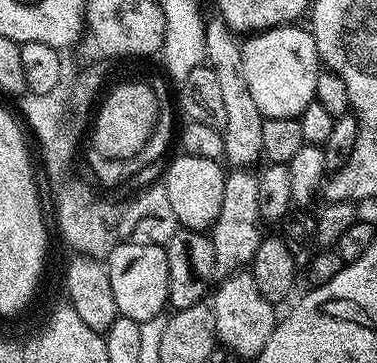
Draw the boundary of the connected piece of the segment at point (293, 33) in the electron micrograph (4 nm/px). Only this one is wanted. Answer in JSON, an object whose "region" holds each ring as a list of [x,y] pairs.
{"region":[[[300,24],[275,26],[273,30],[253,32],[243,39],[242,69],[246,75],[246,84],[250,84],[250,97],[258,104],[258,112],[267,118],[297,118],[316,97],[316,85],[322,69],[318,48],[314,44],[311,29]]]}

